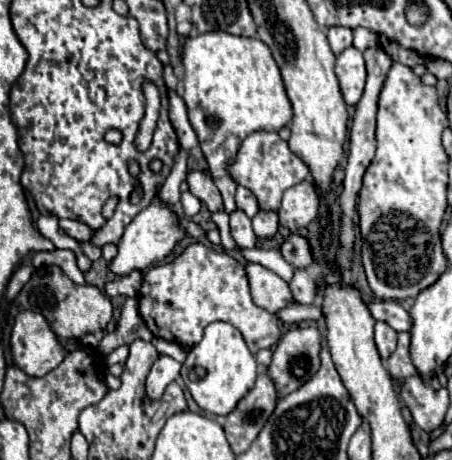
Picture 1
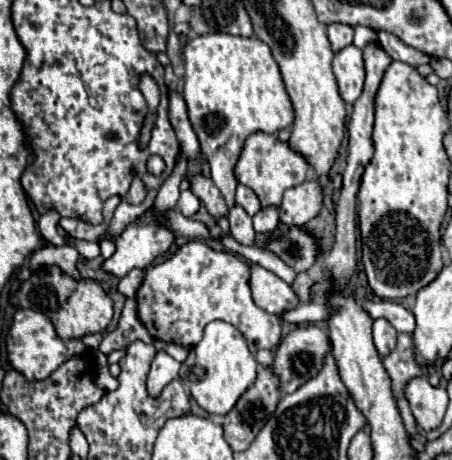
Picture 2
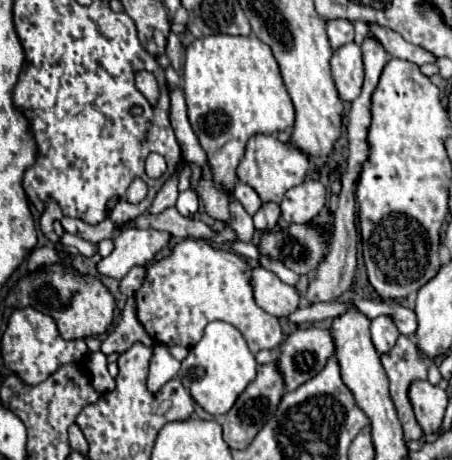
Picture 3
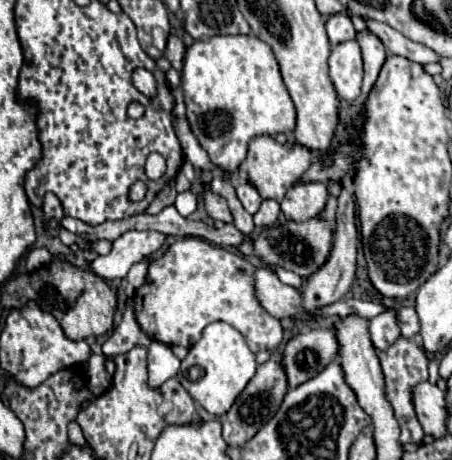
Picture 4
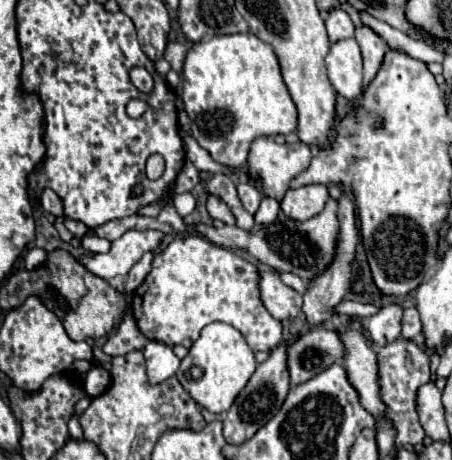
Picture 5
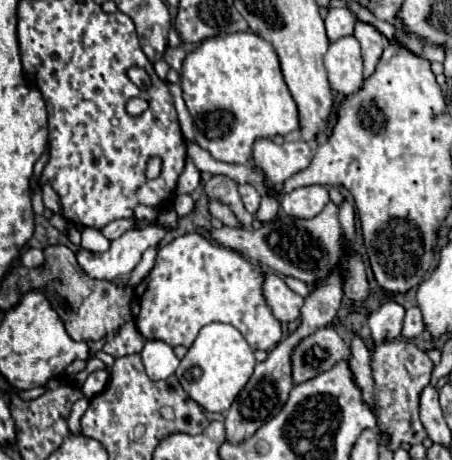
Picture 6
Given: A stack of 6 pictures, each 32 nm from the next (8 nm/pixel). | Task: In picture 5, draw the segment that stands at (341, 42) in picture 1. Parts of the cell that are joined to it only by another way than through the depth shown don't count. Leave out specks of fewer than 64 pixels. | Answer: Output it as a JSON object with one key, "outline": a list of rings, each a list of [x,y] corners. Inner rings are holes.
{"outline":[[[346,10],[330,12],[330,16],[326,18],[326,30],[328,30],[328,38],[332,44],[336,44],[338,40],[354,38],[354,24],[350,16],[346,14]]]}

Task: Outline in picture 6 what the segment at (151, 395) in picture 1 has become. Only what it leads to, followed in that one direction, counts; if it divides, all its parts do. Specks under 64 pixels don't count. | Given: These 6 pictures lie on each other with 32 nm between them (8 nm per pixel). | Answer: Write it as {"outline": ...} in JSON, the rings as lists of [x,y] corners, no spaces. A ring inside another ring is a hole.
{"outline":[[[162,340],[146,342],[146,346],[142,350],[142,360],[144,360],[144,366],[146,366],[146,374],[152,382],[170,378],[180,364],[172,346],[164,344]]]}

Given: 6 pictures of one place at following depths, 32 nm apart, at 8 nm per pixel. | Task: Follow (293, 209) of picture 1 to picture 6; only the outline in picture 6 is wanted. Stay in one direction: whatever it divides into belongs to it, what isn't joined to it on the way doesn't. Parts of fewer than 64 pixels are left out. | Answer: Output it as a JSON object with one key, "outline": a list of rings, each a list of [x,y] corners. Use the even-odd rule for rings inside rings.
{"outline":[[[302,186],[280,198],[282,210],[292,218],[312,218],[326,206],[324,186]]]}

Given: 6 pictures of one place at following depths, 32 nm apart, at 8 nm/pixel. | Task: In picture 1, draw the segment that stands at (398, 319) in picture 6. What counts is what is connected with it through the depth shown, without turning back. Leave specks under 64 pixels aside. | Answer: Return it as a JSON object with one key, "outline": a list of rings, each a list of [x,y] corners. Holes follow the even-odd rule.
{"outline":[[[376,322],[376,330],[374,330],[374,336],[376,336],[376,346],[378,346],[378,352],[382,356],[382,362],[386,364],[386,360],[392,356],[392,352],[396,350],[396,332],[392,328],[388,328],[388,324],[384,322]]]}

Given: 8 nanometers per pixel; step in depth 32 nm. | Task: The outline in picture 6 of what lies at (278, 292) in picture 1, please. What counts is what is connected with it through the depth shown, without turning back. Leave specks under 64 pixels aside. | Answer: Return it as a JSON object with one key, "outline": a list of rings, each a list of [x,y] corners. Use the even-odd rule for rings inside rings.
{"outline":[[[274,272],[264,274],[262,292],[264,292],[266,304],[270,306],[274,318],[278,318],[280,322],[292,322],[300,316],[304,298],[300,294],[296,294],[294,290],[290,290],[278,274],[274,274]]]}

